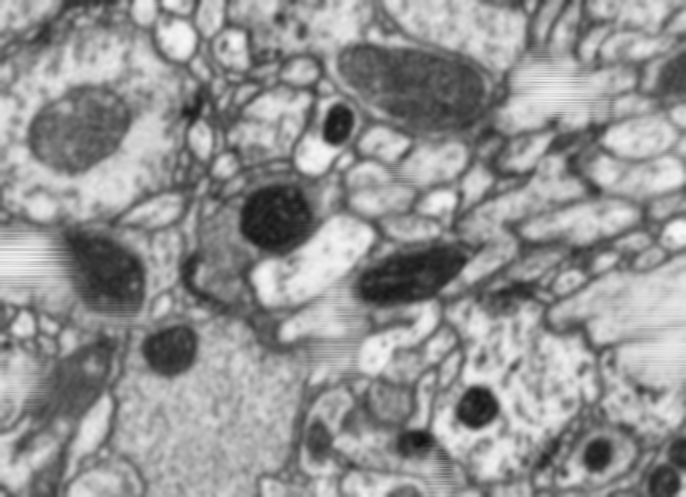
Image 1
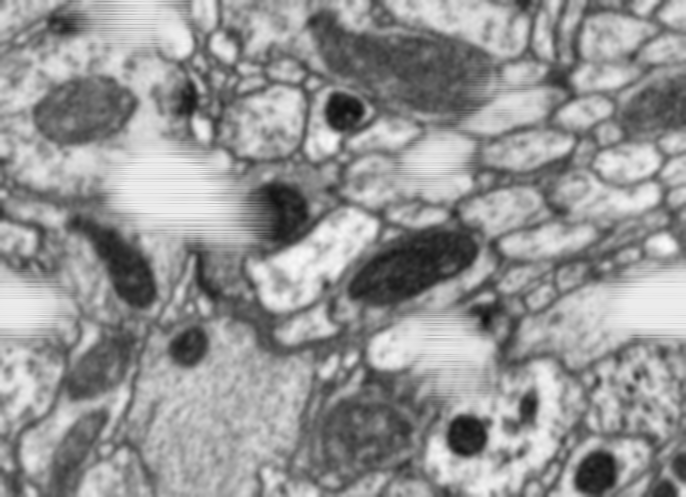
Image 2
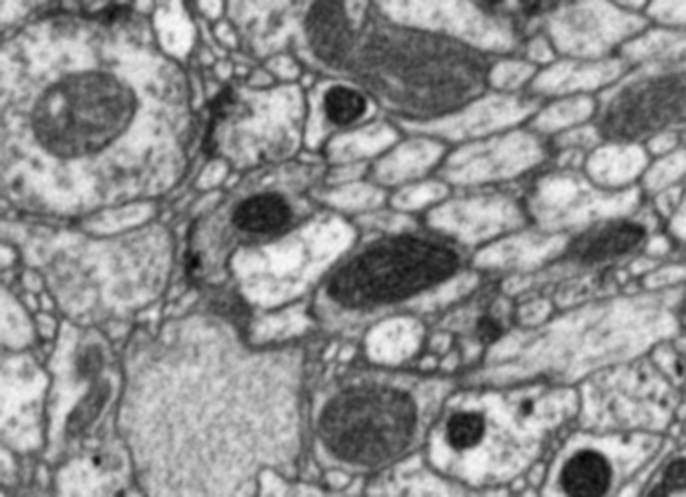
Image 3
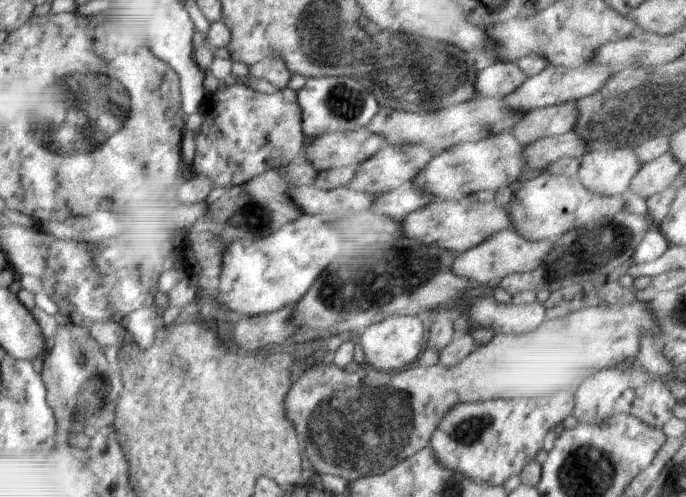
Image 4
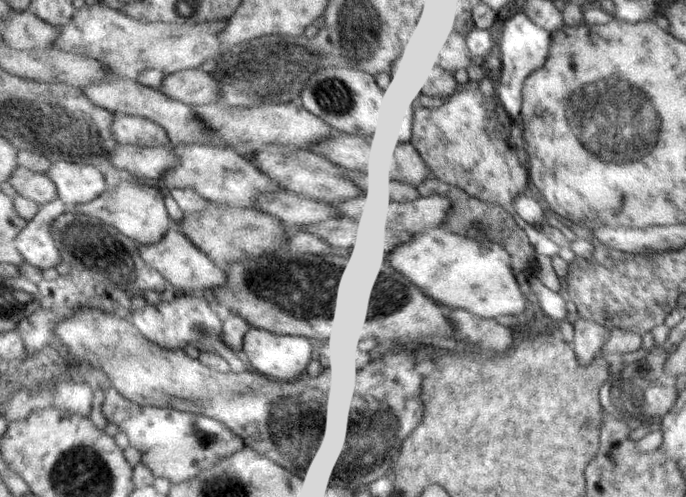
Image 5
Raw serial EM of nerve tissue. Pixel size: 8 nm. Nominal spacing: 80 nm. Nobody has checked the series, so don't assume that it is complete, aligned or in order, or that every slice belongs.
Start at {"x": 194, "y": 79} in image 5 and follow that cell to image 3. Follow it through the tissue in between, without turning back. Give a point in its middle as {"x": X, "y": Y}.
{"x": 510, "y": 76}

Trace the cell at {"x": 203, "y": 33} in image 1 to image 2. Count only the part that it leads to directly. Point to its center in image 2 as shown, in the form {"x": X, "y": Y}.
{"x": 203, "y": 3}

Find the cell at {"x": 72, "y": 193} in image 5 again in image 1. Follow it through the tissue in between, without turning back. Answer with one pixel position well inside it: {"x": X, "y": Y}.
{"x": 637, "y": 139}

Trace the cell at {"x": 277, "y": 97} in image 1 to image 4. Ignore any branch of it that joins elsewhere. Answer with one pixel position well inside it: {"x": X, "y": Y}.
{"x": 243, "y": 133}

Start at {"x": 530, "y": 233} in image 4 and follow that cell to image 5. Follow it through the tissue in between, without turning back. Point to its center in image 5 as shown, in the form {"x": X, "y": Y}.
{"x": 140, "y": 214}

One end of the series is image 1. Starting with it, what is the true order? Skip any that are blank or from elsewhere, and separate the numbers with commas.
1, 2, 3, 4, 5

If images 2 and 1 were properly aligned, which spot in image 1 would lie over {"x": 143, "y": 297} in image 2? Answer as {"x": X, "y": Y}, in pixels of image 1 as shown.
{"x": 122, "y": 310}

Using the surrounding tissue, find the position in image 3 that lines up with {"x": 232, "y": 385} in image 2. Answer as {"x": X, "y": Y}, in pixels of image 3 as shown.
{"x": 229, "y": 379}

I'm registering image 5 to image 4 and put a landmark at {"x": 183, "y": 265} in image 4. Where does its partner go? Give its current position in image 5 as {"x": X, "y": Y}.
{"x": 537, "y": 270}

